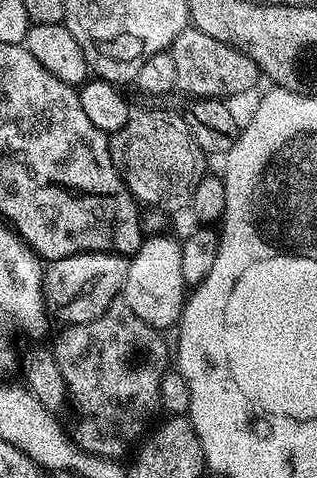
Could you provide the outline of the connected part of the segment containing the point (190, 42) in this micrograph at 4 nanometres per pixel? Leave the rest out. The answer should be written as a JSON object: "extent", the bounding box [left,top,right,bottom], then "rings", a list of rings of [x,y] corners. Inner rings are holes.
{"extent":[171,26,259,98],"rings":[[[192,26],[184,28],[183,31],[173,40],[171,51],[175,58],[175,82],[176,91],[190,92],[193,98],[230,98],[229,96],[241,96],[244,92],[249,92],[259,81],[259,73],[255,62],[247,58],[239,50],[227,46],[227,42],[219,42],[219,38],[211,38],[211,34],[203,34],[203,30]]]}

